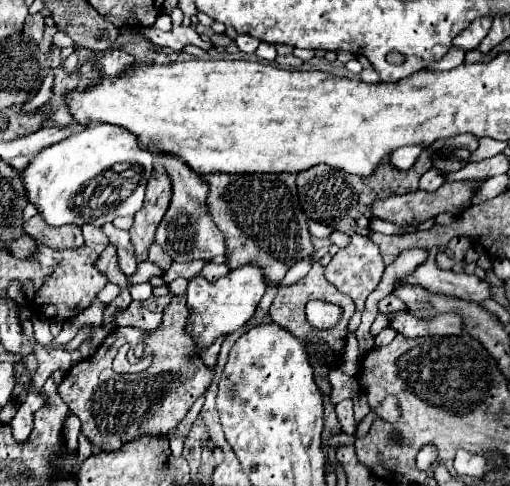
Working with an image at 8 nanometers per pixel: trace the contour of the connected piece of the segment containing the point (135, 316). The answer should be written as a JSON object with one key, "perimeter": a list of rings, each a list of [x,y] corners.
{"perimeter":[[[171,295],[151,297],[147,301],[133,301],[127,309],[119,311],[113,325],[115,327],[141,327],[147,335],[161,325],[163,309],[171,301]]]}

